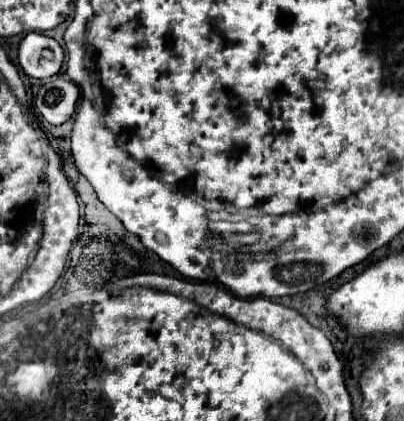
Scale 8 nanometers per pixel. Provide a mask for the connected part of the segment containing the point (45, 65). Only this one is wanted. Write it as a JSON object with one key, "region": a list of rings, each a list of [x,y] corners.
{"region":[[[28,33],[18,47],[18,63],[28,77],[44,79],[60,71],[64,49],[52,37],[42,33]]]}

